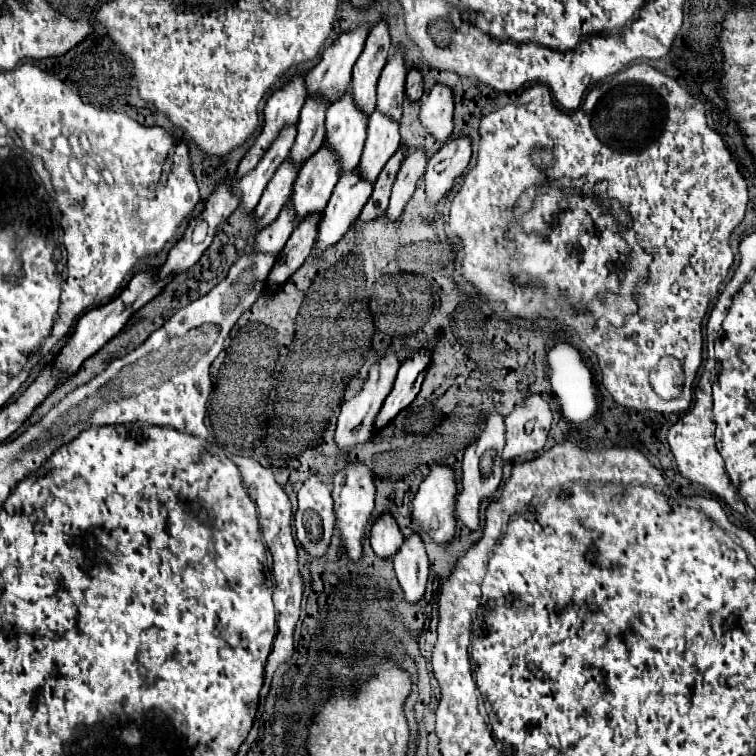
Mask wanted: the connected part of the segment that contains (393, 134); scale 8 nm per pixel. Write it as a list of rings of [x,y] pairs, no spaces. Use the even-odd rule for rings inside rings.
[[[373,112],[369,118],[367,128],[367,140],[359,164],[359,176],[367,180],[369,184],[377,182],[377,176],[381,174],[381,168],[385,162],[397,152],[399,148],[399,124],[389,120],[387,116],[381,116],[381,112]]]

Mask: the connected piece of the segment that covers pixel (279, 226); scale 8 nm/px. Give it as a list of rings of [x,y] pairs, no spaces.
[[[285,204],[285,208],[281,210],[279,218],[271,226],[267,226],[263,232],[257,234],[253,252],[263,252],[263,254],[277,256],[283,250],[287,238],[291,236],[293,228],[295,228],[293,224],[295,224],[293,222],[293,214],[289,210],[289,204]]]

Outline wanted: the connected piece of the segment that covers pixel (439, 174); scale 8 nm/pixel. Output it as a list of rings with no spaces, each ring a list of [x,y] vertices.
[[[469,138],[449,140],[441,146],[441,150],[429,160],[425,170],[425,194],[429,204],[437,204],[447,190],[451,190],[457,176],[463,174],[471,158],[471,142]]]

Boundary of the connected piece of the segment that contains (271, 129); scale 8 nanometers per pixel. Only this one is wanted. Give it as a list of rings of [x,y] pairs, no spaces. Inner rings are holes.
[[[295,76],[287,86],[277,90],[267,100],[265,110],[263,110],[265,124],[263,124],[261,136],[255,140],[251,150],[241,160],[241,164],[237,168],[237,180],[247,176],[255,168],[255,164],[259,164],[259,160],[267,152],[269,144],[273,144],[273,138],[277,138],[281,134],[281,128],[297,124],[297,116],[299,116],[299,110],[301,110],[305,98],[307,98],[307,92],[305,92],[303,78]]]

